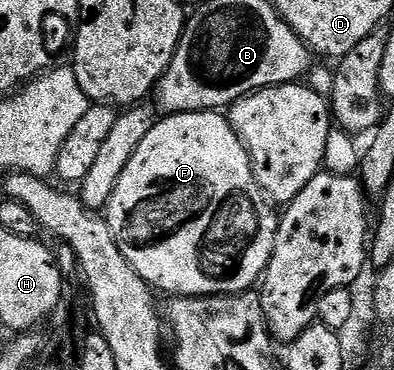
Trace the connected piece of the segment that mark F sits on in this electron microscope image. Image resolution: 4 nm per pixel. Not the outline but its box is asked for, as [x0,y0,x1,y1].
[105,111,279,297]

